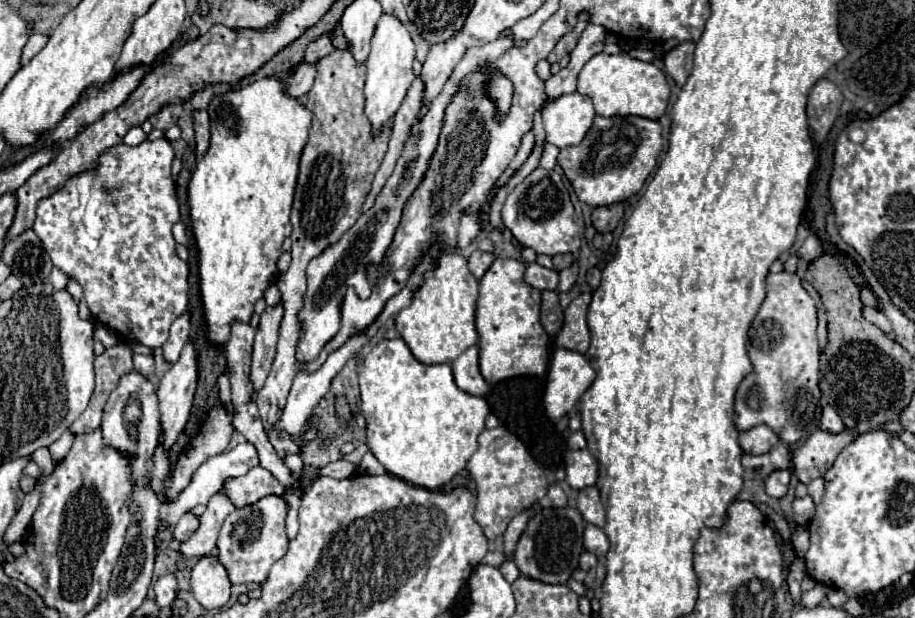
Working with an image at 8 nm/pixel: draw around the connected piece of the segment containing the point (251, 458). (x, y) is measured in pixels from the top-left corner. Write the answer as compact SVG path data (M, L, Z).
M245 442L245 444L239 444L239 446L233 448L233 450L227 450L227 452L219 454L219 456L209 458L203 466L199 466L199 470L193 474L191 484L179 494L179 498L177 498L175 502L161 504L161 510L159 510L161 522L159 522L159 530L157 530L157 536L155 536L157 556L161 556L161 554L167 550L167 546L169 546L169 542L171 542L171 538L173 538L173 528L175 528L177 520L179 520L185 512L189 512L189 510L191 510L193 506L197 506L197 504L207 504L209 498L221 490L223 482L225 482L229 476L243 476L245 472L249 472L249 470L255 468L257 464L259 464L259 458L257 458L255 446L249 444L249 442Z

